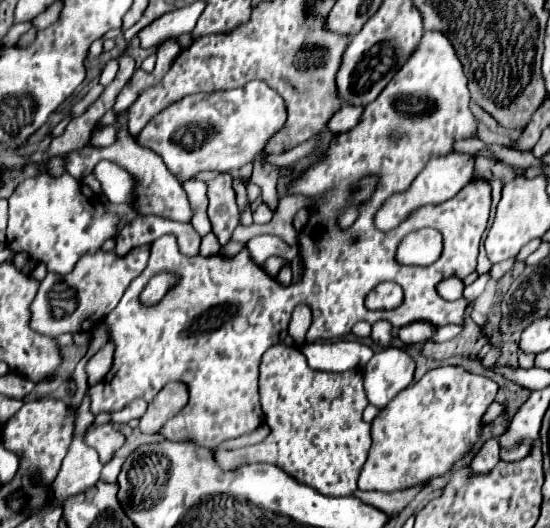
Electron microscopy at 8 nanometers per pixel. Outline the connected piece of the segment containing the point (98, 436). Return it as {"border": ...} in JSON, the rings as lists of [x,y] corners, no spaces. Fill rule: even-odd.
{"border":[[[91,424],[83,440],[87,446],[97,450],[101,464],[107,464],[113,458],[113,454],[125,444],[125,436],[119,430],[115,430],[111,424],[103,424],[103,426]]]}

